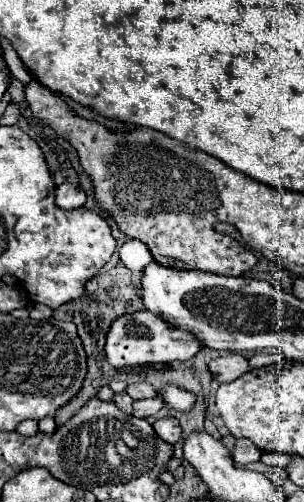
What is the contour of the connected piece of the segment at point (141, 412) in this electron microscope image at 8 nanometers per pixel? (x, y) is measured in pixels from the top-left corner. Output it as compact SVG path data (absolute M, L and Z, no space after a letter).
M143 398L133 402L133 416L135 418L147 418L157 414L163 408L163 402L159 398Z

